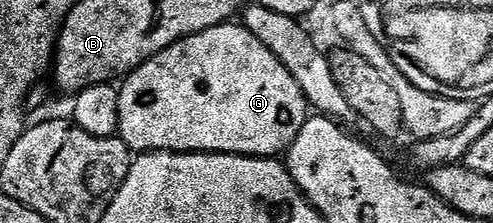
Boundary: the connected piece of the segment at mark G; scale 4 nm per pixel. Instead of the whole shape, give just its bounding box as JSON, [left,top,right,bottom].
[118,21,310,157]

